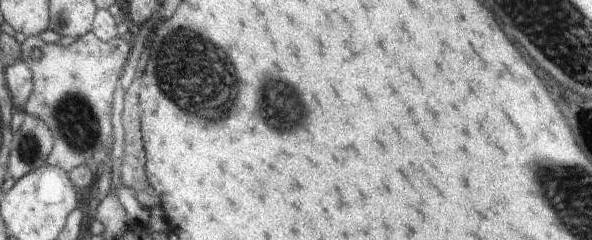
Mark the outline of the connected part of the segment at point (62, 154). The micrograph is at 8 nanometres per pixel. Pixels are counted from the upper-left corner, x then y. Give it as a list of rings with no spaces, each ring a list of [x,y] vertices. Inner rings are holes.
[[[89,31],[81,39],[60,43],[49,43],[40,36],[31,36],[20,47],[22,60],[30,65],[34,77],[34,88],[24,113],[41,119],[53,136],[53,147],[46,163],[59,164],[67,171],[77,169],[91,157],[89,129],[93,129],[93,153],[111,137],[111,103],[129,55],[129,43],[121,37],[103,42]],[[35,49],[41,53],[39,59],[33,57]]]

